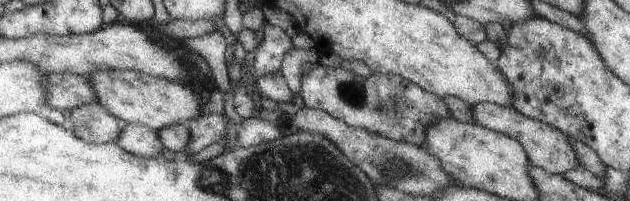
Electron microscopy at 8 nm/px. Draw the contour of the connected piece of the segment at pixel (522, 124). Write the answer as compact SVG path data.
M478 102L469 108L474 124L511 136L519 141L522 144L524 151L527 152L527 158L530 165L538 166L539 168L543 168L544 171L560 175L566 170L580 166L579 161L576 159L575 151L570 144L570 140L564 132L550 127L540 120L535 120L522 115L512 106L506 107L492 102Z

